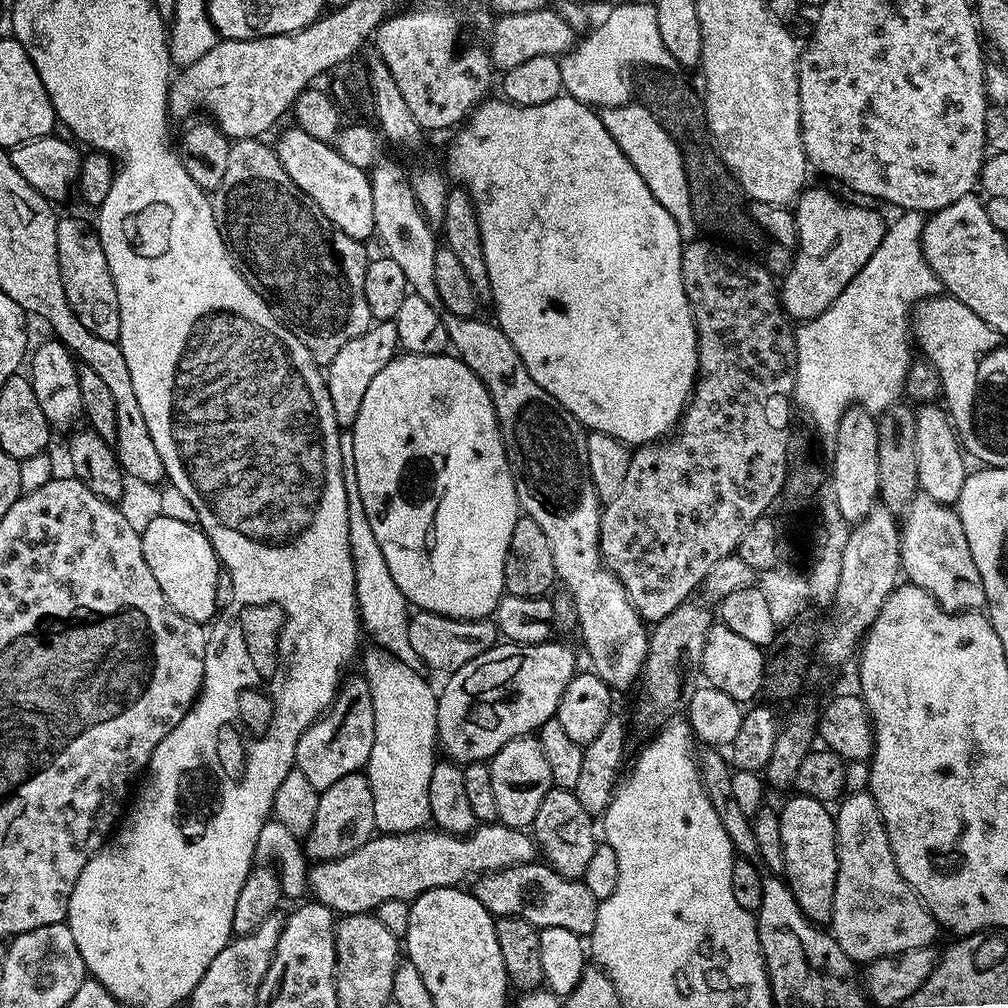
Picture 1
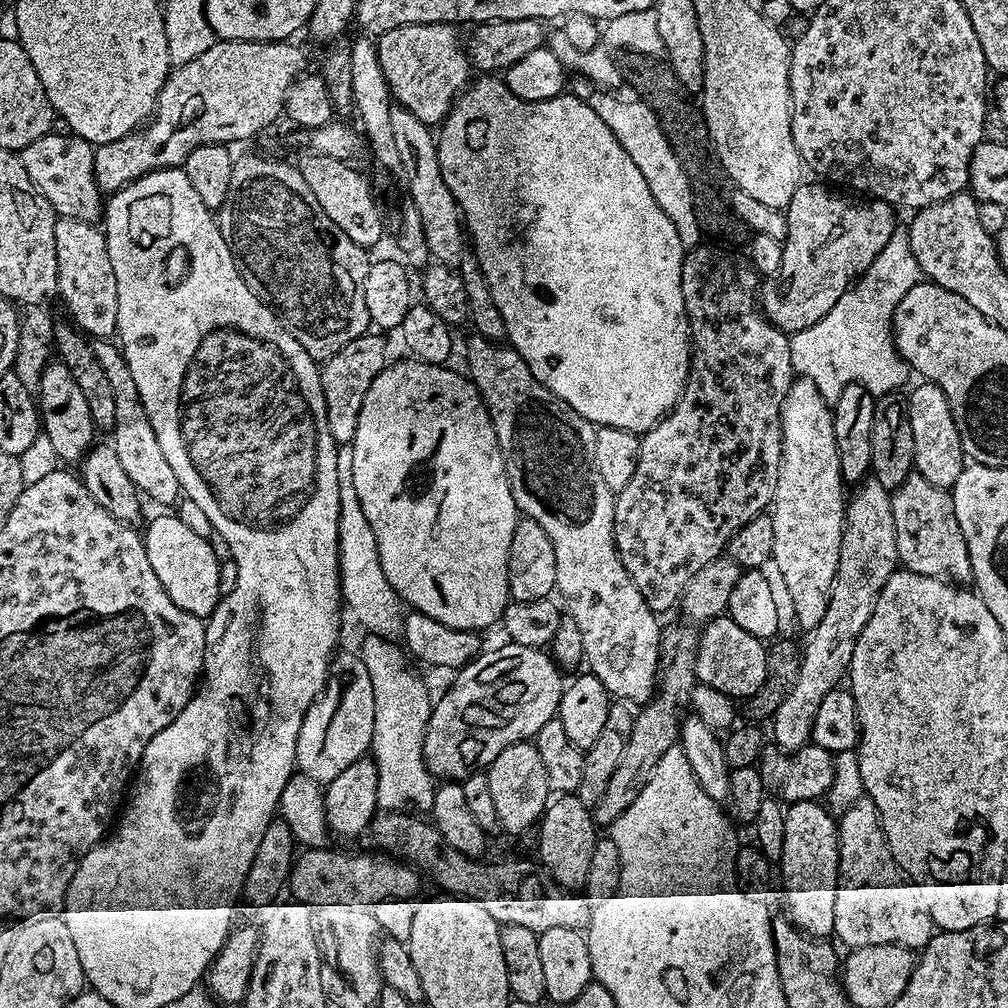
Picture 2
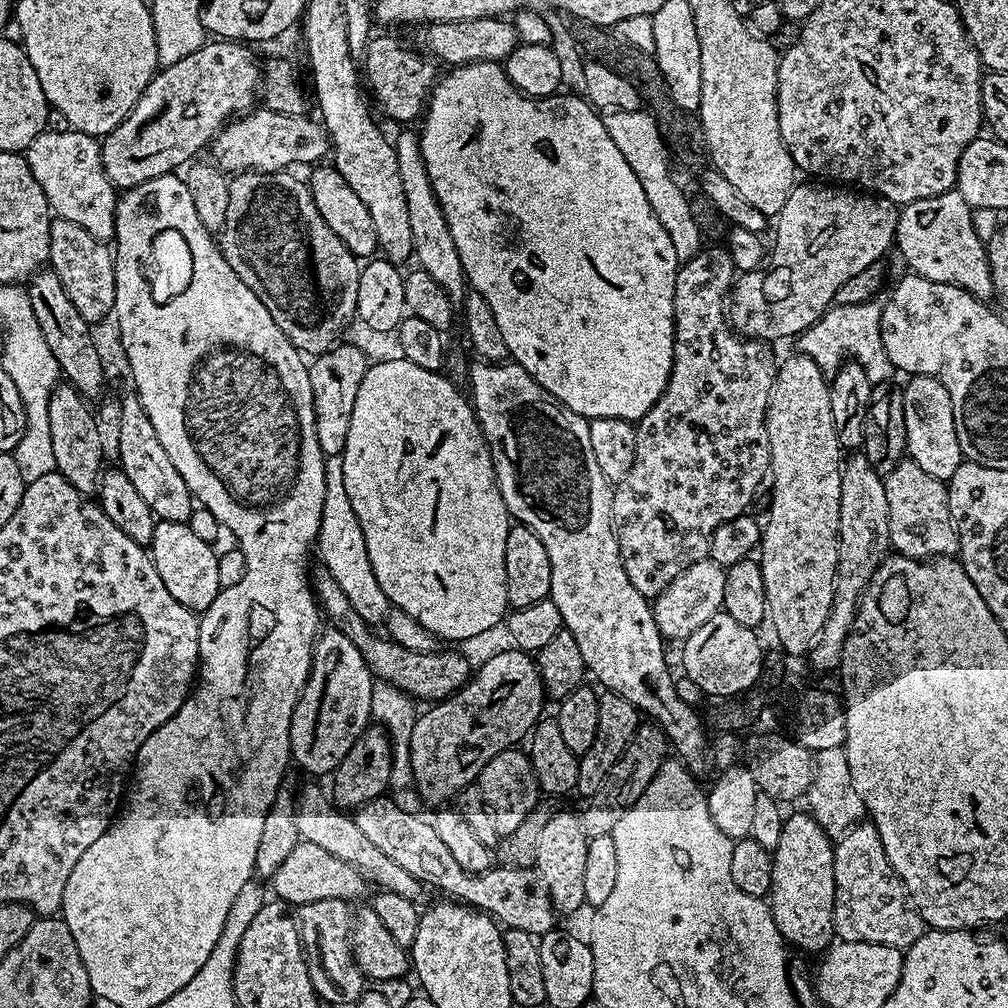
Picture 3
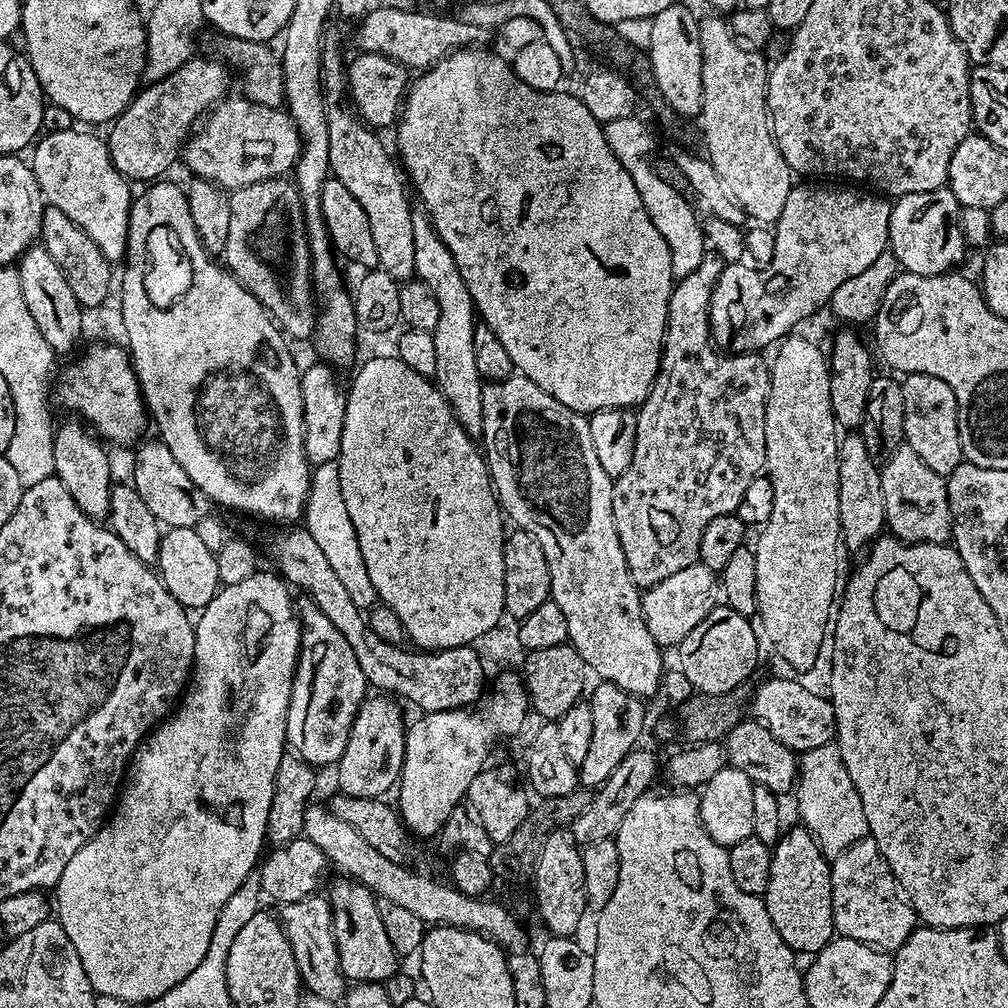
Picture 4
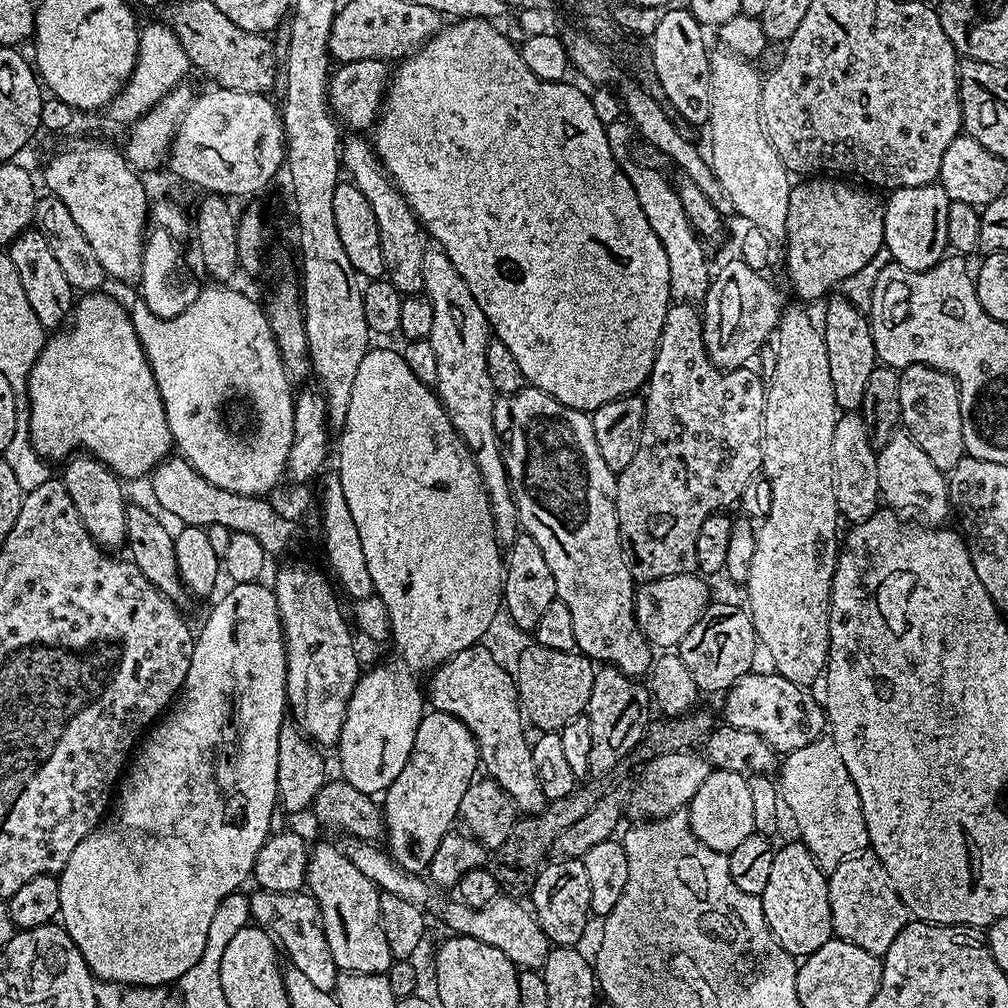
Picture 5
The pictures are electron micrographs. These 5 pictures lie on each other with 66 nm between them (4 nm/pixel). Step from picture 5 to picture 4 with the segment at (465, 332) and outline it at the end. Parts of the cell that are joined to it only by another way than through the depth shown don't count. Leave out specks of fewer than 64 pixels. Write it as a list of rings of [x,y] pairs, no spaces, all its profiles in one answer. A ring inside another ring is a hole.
[[[423,206],[412,209],[414,222],[414,270],[416,276],[434,290],[434,298],[438,298],[438,326],[432,331],[434,350],[438,357],[438,370],[434,383],[448,399],[448,405],[458,418],[458,422],[473,438],[483,437],[482,430],[482,390],[485,381],[480,375],[474,359],[474,330],[478,323],[476,304],[472,300],[470,290],[466,290],[466,282],[458,270],[458,262],[454,262],[454,254],[446,246],[439,233],[436,232],[432,218]]]

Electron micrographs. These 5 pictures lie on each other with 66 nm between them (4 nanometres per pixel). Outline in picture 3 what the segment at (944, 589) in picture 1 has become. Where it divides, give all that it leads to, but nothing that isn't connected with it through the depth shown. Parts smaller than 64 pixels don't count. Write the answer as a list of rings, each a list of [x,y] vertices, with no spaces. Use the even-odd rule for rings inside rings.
[[[905,458],[898,462],[898,466],[894,466],[894,470],[890,470],[890,474],[884,477],[884,489],[886,490],[886,506],[888,507],[888,539],[891,547],[895,549],[901,556],[909,556],[911,560],[931,561],[933,558],[952,558],[960,551],[960,543],[958,542],[958,534],[952,526],[952,515],[950,514],[950,506],[948,505],[948,485],[945,481],[934,478],[934,474],[926,474],[926,470],[922,470],[922,466],[918,466],[911,460]]]

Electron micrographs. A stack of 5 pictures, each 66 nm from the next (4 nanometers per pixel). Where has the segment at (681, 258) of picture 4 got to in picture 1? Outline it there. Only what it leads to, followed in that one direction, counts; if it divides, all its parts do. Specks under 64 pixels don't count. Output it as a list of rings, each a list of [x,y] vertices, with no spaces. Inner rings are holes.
[[[629,102],[617,108],[601,108],[598,115],[610,138],[614,138],[622,154],[626,154],[630,166],[634,166],[634,170],[642,174],[642,182],[650,186],[650,194],[654,194],[654,198],[662,202],[666,214],[674,218],[681,241],[691,242],[697,239],[698,229],[692,209],[688,172],[684,169],[684,155],[680,153],[676,139],[660,125],[658,118],[654,118],[654,114],[650,114],[650,110],[639,102]]]

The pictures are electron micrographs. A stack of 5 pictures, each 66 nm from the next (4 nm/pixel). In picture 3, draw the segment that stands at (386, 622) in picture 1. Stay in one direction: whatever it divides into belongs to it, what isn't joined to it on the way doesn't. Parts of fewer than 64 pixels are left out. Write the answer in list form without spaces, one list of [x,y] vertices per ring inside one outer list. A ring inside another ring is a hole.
[[[342,455],[329,456],[324,461],[326,470],[326,498],[322,502],[322,522],[316,536],[315,551],[320,551],[319,563],[338,582],[339,589],[346,594],[347,601],[354,606],[355,613],[368,625],[383,625],[390,607],[378,578],[374,578],[374,566],[370,566],[370,554],[366,554],[366,538],[362,538],[362,526],[358,526],[358,514],[350,506],[346,494],[346,482],[342,478]]]

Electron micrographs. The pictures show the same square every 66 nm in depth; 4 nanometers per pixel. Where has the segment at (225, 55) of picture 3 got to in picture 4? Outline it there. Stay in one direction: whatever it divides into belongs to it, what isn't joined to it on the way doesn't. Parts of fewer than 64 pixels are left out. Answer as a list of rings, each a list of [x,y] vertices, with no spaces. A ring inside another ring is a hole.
[[[187,60],[178,66],[178,70],[174,70],[174,74],[141,87],[127,110],[111,121],[107,129],[109,132],[106,132],[110,156],[114,166],[129,181],[159,181],[163,177],[160,175],[175,160],[181,159],[184,145],[188,143],[201,117],[229,95],[229,65],[217,60]]]

